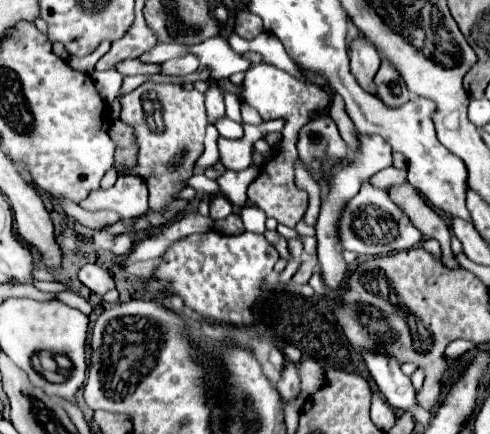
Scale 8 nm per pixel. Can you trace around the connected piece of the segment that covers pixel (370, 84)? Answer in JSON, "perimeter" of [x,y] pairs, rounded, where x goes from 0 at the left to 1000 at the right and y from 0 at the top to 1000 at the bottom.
{"perimeter":[[[731,83],[722,92],[718,120],[714,120],[714,161],[718,161],[722,180],[731,184],[731,194],[755,217],[763,217],[763,175],[767,175],[771,157],[776,157],[771,115],[755,97],[747,97]]]}

